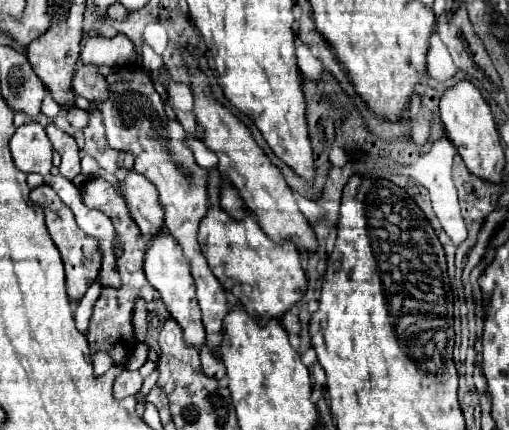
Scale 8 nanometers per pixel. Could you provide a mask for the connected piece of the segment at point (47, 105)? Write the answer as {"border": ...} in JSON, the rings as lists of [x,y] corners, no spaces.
{"border":[[[46,93],[44,101],[42,101],[42,113],[44,113],[48,119],[54,119],[60,111],[62,111],[62,109],[60,109],[60,105],[52,99],[52,95],[50,95],[50,93]]]}

